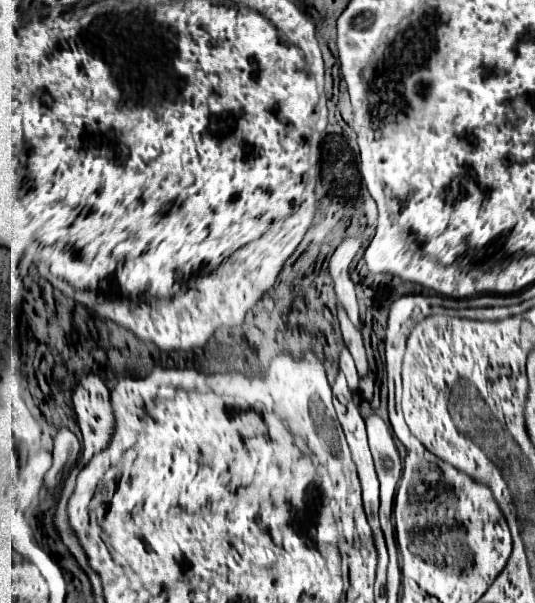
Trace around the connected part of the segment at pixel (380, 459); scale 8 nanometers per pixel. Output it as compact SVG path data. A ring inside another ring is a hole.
M370 413L366 417L366 429L380 481L380 527L384 531L384 537L394 537L392 509L394 509L396 483L402 473L402 461L394 443L394 435L388 423L378 413Z

